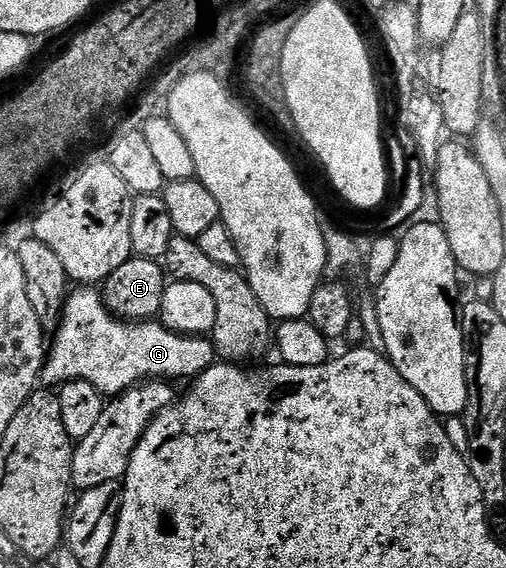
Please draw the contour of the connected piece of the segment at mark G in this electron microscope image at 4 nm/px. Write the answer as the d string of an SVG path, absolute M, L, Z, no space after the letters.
M92 286L77 287L69 295L64 310L60 313L60 323L56 325L54 335L56 337L53 340L51 337L50 347L46 352L43 383L48 386L59 386L71 380L85 380L108 398L118 396L127 388L135 388L150 380L174 382L182 376L195 378L218 360L216 347L208 336L183 336L159 322L121 320L108 311L104 305L103 295Z

